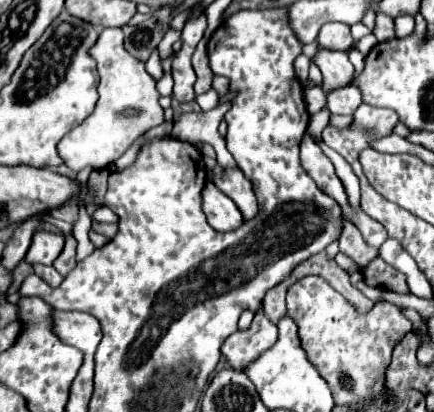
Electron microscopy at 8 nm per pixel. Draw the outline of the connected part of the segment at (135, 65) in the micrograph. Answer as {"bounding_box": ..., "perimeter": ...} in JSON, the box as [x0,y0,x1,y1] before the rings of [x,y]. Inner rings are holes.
{"bounding_box":[57,29,163,171],"perimeter":[[[103,29],[97,43],[89,49],[89,55],[97,61],[99,101],[87,121],[67,133],[57,145],[59,157],[71,171],[81,171],[85,167],[109,167],[129,149],[129,145],[137,137],[141,137],[151,127],[163,123],[163,109],[159,105],[155,79],[145,71],[143,61],[131,57],[125,51],[121,29]],[[129,109],[133,109],[135,115],[127,115],[125,111]]]}

